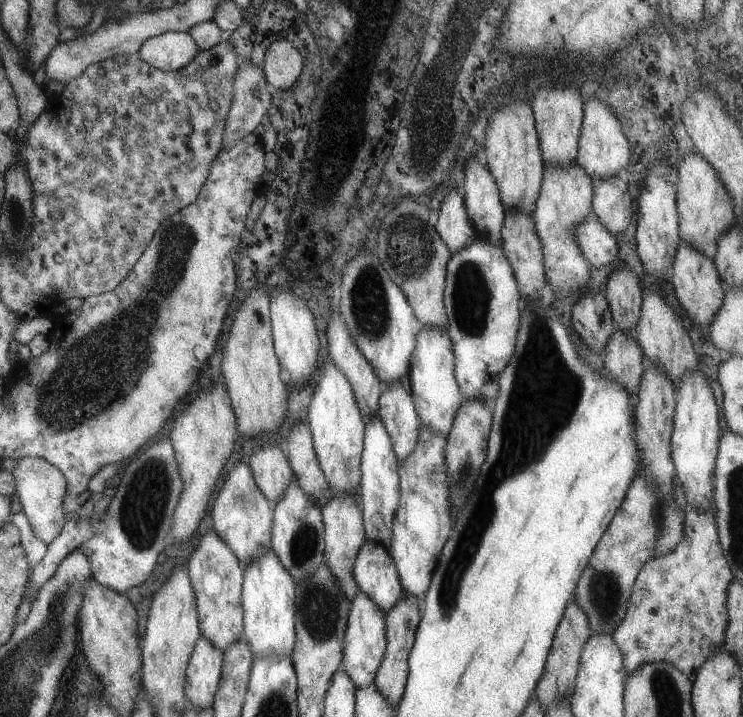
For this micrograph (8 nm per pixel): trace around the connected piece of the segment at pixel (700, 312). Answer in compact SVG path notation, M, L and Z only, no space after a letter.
M680 239L671 272L671 282L674 285L676 296L680 304L682 304L682 308L684 308L687 316L692 319L694 326L700 328L702 332L706 332L706 335L708 335L710 332L708 326L714 320L714 316L718 314L718 310L720 310L720 306L724 302L724 294L726 294L716 263L712 258L706 258L704 254L700 254L690 244L686 244Z

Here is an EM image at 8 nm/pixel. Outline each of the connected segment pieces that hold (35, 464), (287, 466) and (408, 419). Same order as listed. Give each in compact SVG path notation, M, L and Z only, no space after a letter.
M28 456L19 458L12 470L14 476L14 484L16 484L16 496L20 500L22 509L24 510L30 524L32 532L45 542L47 545L52 544L60 532L66 521L66 512L64 512L63 504L66 496L66 478L57 466L52 465L49 461L38 456Z
M262 444L258 450L254 450L249 462L254 480L262 494L270 502L277 503L284 488L294 477L289 458L280 449L280 445Z
M409 379L404 382L384 382L385 389L378 402L378 415L390 435L392 450L399 462L414 452L420 436L418 428L421 422L408 384Z

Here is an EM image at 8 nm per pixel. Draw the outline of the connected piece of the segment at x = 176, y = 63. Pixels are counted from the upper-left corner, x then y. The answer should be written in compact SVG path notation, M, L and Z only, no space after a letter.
M168 31L145 40L138 53L152 68L170 72L186 66L199 51L189 31Z

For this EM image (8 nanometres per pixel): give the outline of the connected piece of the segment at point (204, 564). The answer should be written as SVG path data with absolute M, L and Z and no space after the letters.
M208 532L200 538L195 552L188 560L188 574L196 597L197 615L201 635L212 642L223 653L234 642L243 640L244 610L242 608L242 587L244 572L236 555L215 532Z

